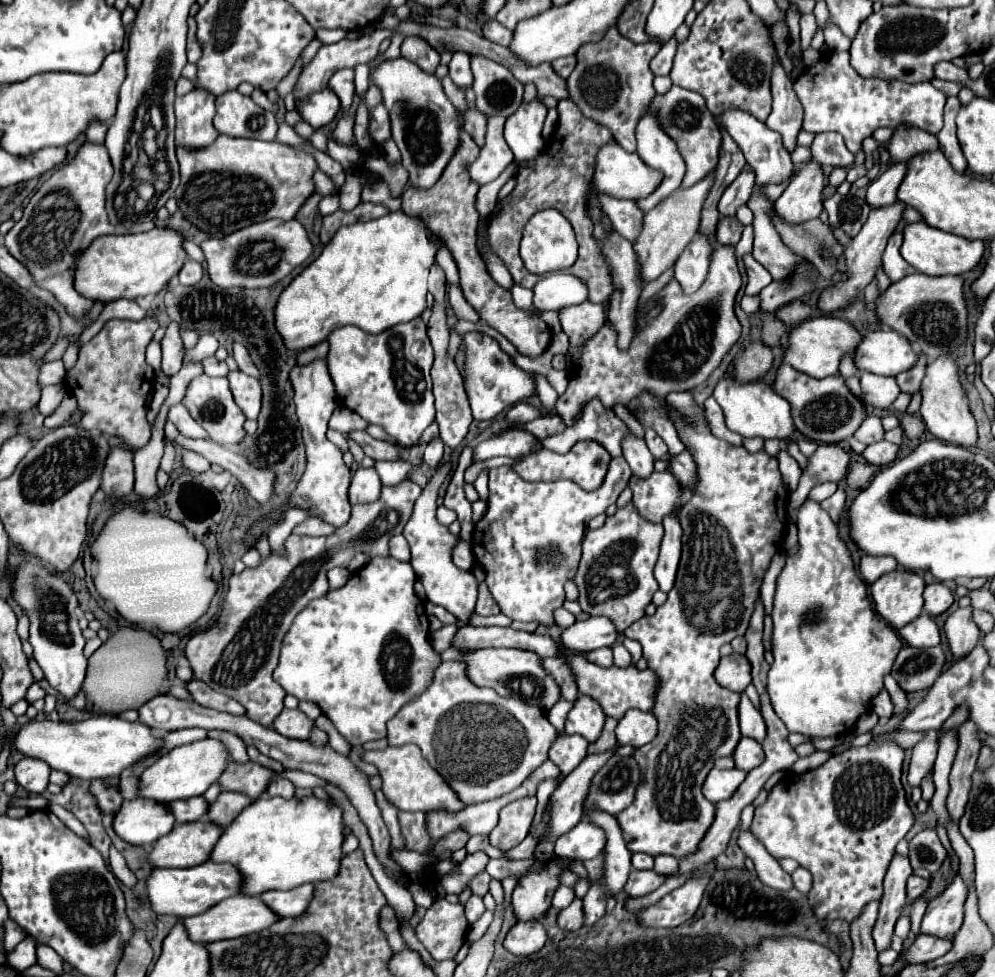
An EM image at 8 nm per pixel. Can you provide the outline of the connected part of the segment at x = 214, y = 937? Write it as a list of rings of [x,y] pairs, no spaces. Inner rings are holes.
[[[245,894],[231,896],[231,898],[211,906],[207,912],[203,912],[199,916],[183,918],[189,938],[193,942],[205,942],[205,944],[217,942],[217,940],[227,940],[227,938],[241,938],[247,934],[257,934],[257,932],[265,930],[267,926],[273,926],[277,920],[279,920],[279,916],[275,912],[271,912],[259,896],[245,896]]]

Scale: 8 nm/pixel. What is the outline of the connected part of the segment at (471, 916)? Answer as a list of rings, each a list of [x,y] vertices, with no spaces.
[[[473,894],[473,896],[467,900],[467,904],[465,904],[465,918],[467,918],[467,922],[469,922],[469,924],[477,922],[477,920],[483,916],[483,912],[485,912],[483,900]]]

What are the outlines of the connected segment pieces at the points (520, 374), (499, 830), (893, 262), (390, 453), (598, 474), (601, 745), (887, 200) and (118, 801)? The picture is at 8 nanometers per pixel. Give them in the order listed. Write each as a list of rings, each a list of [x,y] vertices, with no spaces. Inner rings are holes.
[[[467,332],[463,346],[465,346],[465,390],[475,420],[493,420],[505,408],[535,394],[531,376],[511,362],[511,358],[501,350],[497,340],[481,332]]]
[[[521,798],[511,804],[507,804],[499,812],[499,824],[489,834],[491,844],[501,850],[511,850],[513,846],[521,844],[523,838],[529,834],[533,814],[535,814],[537,800],[533,798]]]
[[[895,232],[891,238],[889,238],[889,244],[885,248],[885,254],[883,254],[883,270],[885,274],[889,276],[891,282],[897,282],[905,276],[909,276],[911,272],[915,272],[911,268],[911,264],[907,264],[899,252],[901,248],[901,242],[903,242],[903,234],[901,232]]]
[[[351,430],[347,434],[351,440],[355,440],[367,456],[375,458],[375,460],[397,460],[399,458],[399,448],[385,442],[385,440],[377,440],[373,436],[369,436],[365,430]]]
[[[577,442],[567,454],[557,454],[553,450],[543,448],[539,452],[535,452],[535,454],[525,456],[523,460],[519,460],[513,468],[523,480],[551,482],[551,480],[567,478],[567,480],[577,482],[583,490],[595,490],[595,488],[601,486],[601,482],[603,482],[603,478],[607,474],[609,460],[611,460],[611,456],[607,454],[607,450],[601,444],[597,444],[597,442]]]
[[[607,718],[605,728],[603,728],[599,740],[595,744],[591,742],[589,748],[587,748],[587,752],[593,754],[593,752],[605,752],[605,750],[613,748],[615,746],[615,726],[617,726],[617,720],[615,718]]]
[[[893,164],[887,168],[887,172],[877,176],[867,188],[867,204],[871,208],[883,208],[883,206],[895,204],[897,188],[899,188],[905,172],[907,172],[905,164]]]
[[[91,780],[89,792],[95,798],[95,802],[103,814],[119,812],[121,804],[123,804],[123,796],[121,796],[117,784],[107,784],[105,780]]]

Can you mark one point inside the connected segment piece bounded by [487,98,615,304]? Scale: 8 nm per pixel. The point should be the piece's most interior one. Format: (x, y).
(560, 177)

